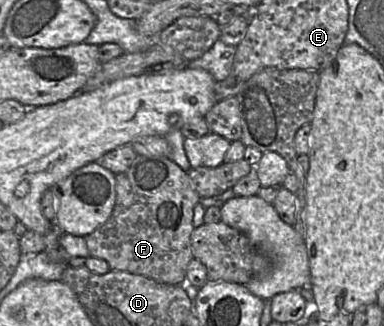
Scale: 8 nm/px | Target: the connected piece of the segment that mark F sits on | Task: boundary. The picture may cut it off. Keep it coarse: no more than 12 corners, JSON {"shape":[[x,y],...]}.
{"shape":[[139,155],[84,236],[111,270],[184,285],[201,200],[187,172]]}

